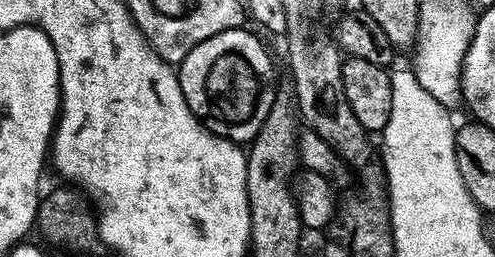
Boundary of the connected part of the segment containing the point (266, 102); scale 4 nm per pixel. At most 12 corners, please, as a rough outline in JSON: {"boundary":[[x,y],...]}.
{"boundary":[[243,27],[177,67],[213,134],[250,144],[277,101],[275,67]]}

